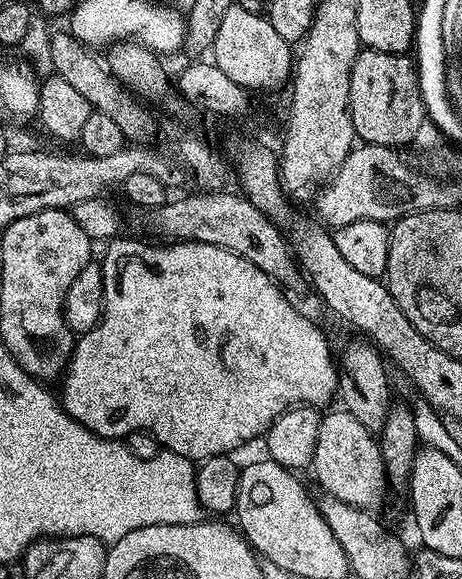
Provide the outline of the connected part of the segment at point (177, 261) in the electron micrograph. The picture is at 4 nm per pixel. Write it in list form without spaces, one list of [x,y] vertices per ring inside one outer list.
[[[125,235],[118,236],[108,242],[105,261],[100,262],[103,271],[103,287],[105,288],[105,310],[101,313],[101,321],[91,331],[80,334],[76,338],[73,353],[65,366],[63,380],[60,382],[59,404],[71,419],[75,419],[83,427],[87,427],[95,435],[114,439],[128,438],[130,433],[144,431],[152,433],[160,443],[162,450],[178,453],[199,463],[208,457],[220,453],[232,454],[232,449],[245,445],[248,441],[260,438],[279,415],[286,409],[297,405],[322,407],[329,400],[337,397],[337,379],[339,365],[335,353],[329,350],[329,343],[324,335],[292,305],[280,285],[268,277],[255,263],[227,251],[223,247],[211,247],[198,241],[182,241],[180,243],[153,243],[144,245],[141,241],[128,241]]]

